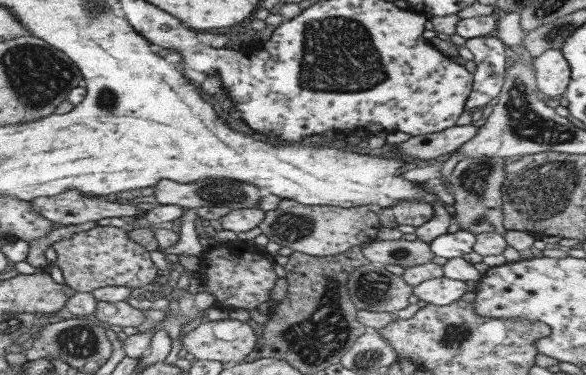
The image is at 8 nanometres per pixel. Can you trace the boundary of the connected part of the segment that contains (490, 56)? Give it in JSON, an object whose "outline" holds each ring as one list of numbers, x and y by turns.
{"outline":[[495,33,467,39,465,47,474,54,476,62,472,91,464,107,468,111,473,107,482,108,499,96,505,78,506,46]]}

